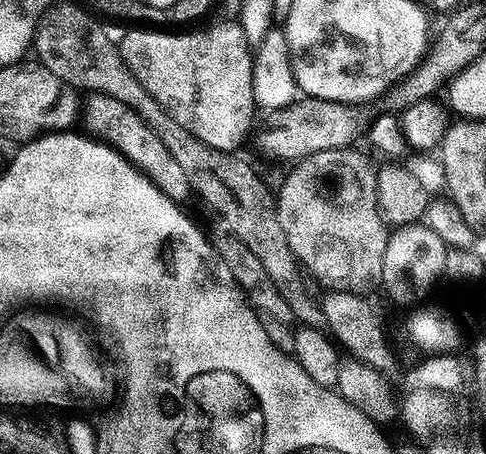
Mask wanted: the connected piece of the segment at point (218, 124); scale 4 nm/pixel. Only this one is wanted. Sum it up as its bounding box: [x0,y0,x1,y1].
[119,20,255,153]

